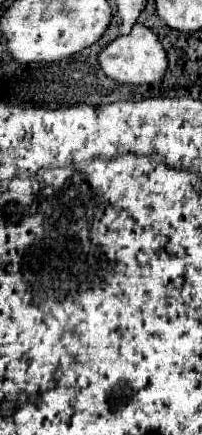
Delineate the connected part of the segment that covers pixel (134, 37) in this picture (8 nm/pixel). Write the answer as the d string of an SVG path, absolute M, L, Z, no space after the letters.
M135 23L129 35L117 37L105 49L101 49L99 67L103 69L103 73L107 77L111 77L119 83L131 83L131 85L153 83L163 77L163 73L167 69L167 55L165 55L163 45L157 39L157 35L149 27Z

